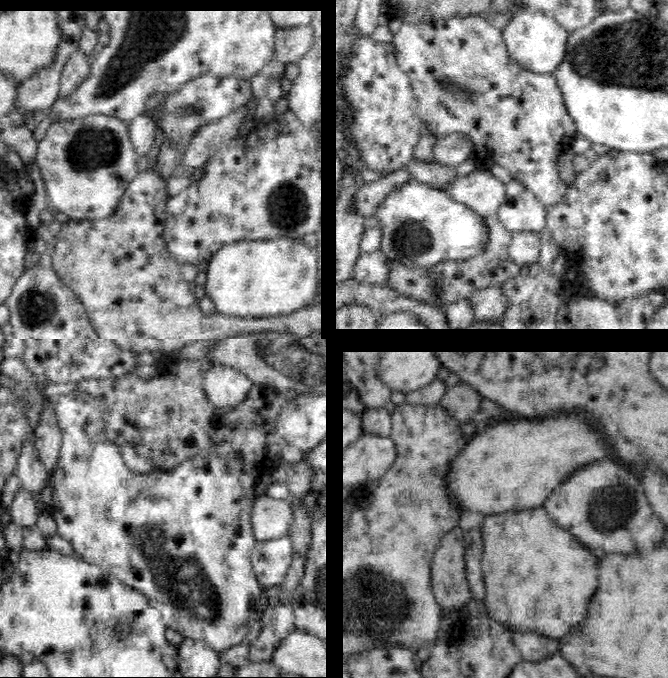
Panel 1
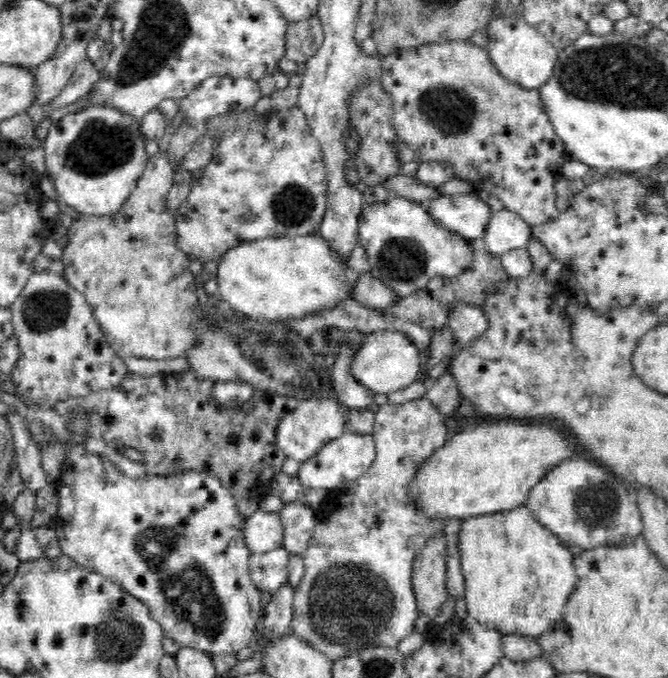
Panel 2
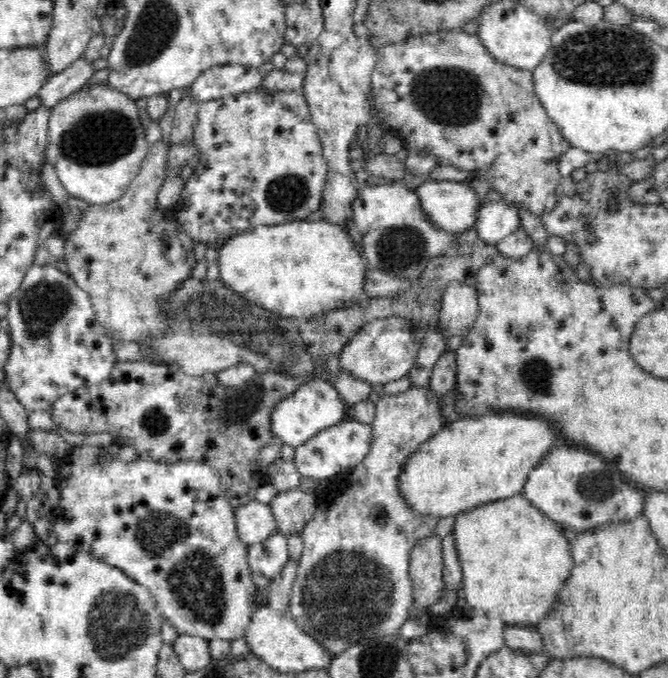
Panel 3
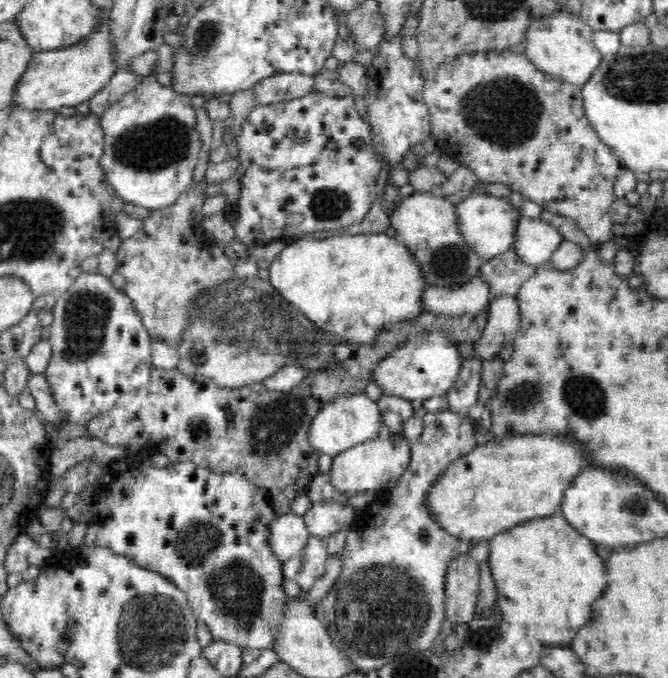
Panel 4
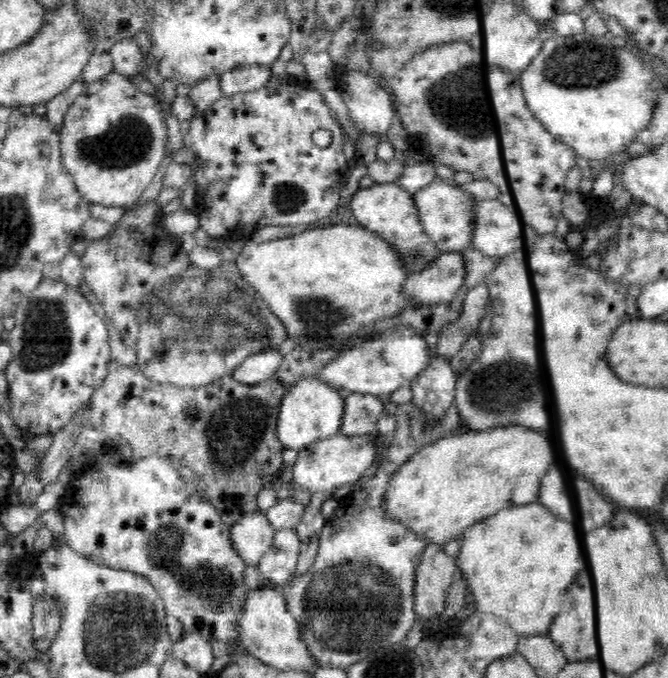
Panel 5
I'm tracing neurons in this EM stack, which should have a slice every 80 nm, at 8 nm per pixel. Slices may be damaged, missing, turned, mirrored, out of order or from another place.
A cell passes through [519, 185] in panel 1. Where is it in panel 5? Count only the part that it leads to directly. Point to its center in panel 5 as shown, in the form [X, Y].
[499, 231]

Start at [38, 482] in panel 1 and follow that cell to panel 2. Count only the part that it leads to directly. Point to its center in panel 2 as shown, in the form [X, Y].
[29, 460]

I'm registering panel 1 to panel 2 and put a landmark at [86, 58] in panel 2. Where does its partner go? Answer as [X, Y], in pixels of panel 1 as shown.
[78, 61]

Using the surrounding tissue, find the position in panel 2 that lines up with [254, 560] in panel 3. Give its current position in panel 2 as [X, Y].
[253, 573]

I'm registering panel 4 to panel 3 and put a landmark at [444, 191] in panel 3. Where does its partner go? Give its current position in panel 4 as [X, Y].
[494, 206]

